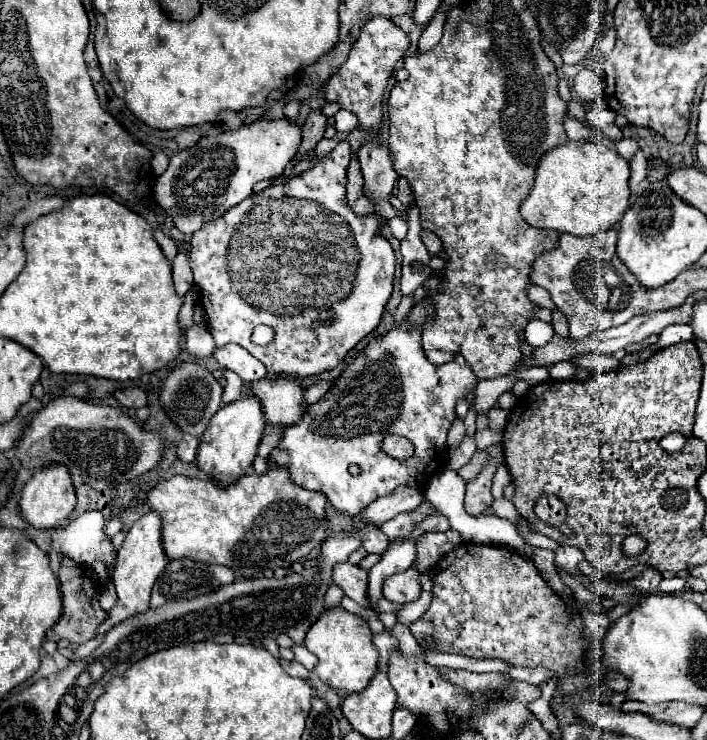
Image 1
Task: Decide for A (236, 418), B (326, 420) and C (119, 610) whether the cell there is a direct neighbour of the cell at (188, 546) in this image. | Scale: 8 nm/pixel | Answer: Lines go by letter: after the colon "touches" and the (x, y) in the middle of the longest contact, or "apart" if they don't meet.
A: touches (230, 484)
B: touches (300, 485)
C: touches (160, 534)

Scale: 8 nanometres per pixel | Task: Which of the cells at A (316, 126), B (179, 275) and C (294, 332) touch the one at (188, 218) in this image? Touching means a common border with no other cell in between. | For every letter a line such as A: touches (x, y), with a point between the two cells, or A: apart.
A: touches (300, 141)
B: apart
C: touches (220, 216)

